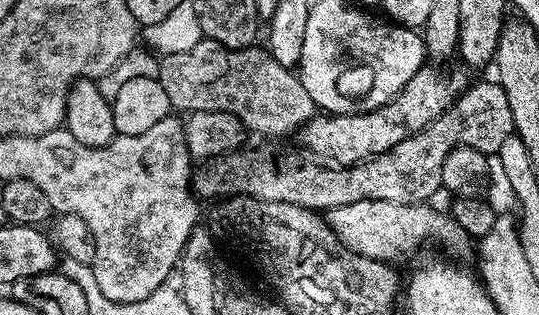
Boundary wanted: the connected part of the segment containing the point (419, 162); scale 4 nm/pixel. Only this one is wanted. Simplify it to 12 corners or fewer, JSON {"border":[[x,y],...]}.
{"border":[[498,80],[468,85],[421,132],[363,162],[244,148],[194,171],[233,194],[316,212],[427,202],[458,146],[514,133]]}

